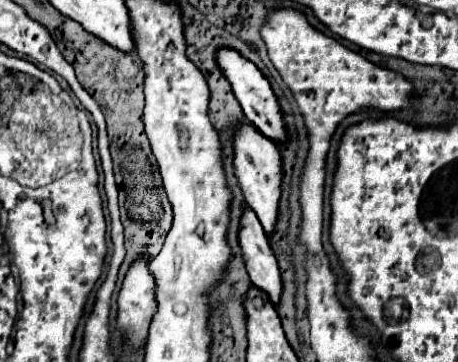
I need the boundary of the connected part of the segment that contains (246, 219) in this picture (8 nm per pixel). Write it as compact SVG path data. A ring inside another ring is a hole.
M243 207L237 239L241 245L241 253L243 253L251 283L257 285L259 289L267 291L269 299L277 305L281 287L283 287L281 273L277 267L277 259L269 247L263 225L259 223L259 219L251 207Z

